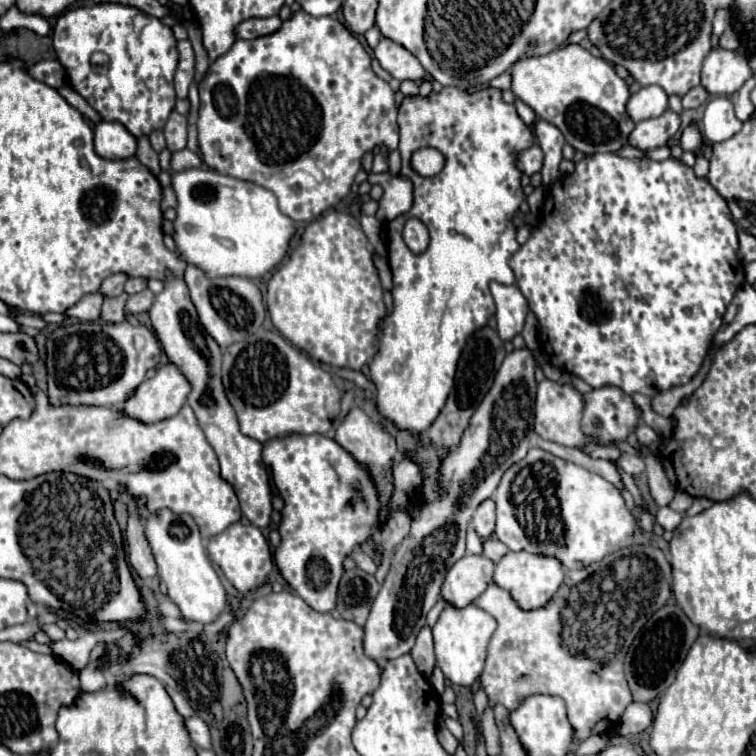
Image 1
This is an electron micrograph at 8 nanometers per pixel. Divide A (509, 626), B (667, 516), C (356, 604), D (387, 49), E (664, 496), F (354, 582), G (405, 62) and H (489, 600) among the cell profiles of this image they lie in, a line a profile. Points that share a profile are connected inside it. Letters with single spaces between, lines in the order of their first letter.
A H
B
C F
D G
E

